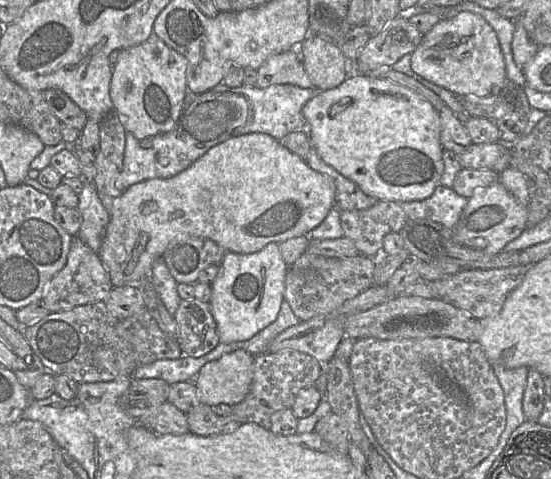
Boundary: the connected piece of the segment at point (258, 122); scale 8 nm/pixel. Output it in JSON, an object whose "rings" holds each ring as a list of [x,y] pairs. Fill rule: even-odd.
{"rings":[[[186,79],[183,107],[180,117],[172,130],[152,137],[151,147],[147,149],[140,147],[139,140],[132,133],[125,132],[123,169],[115,181],[115,187],[124,191],[131,185],[145,180],[171,178],[189,167],[210,148],[242,134],[261,132],[279,140],[288,133],[306,131],[306,120],[302,114],[302,108],[317,92],[318,90],[315,88],[301,88],[291,84],[274,84],[266,88],[258,88],[255,85],[241,85],[232,88],[220,82],[210,90],[196,94],[189,91]],[[162,157],[169,158],[169,163],[165,166],[160,165],[158,162],[159,158]]]}

